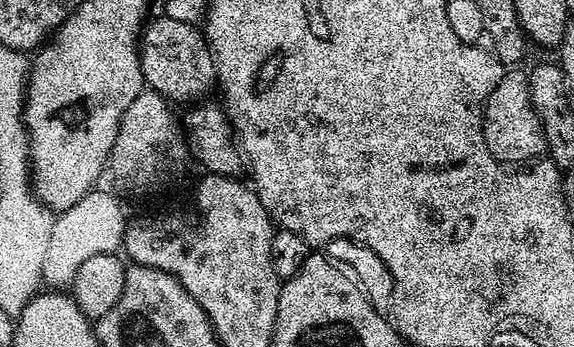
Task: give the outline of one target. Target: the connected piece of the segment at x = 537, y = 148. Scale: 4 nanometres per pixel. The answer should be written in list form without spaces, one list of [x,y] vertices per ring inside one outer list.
[[[513,68],[495,84],[489,99],[485,101],[483,136],[491,156],[502,164],[529,164],[546,153],[543,124],[531,104],[531,88],[528,73]]]

